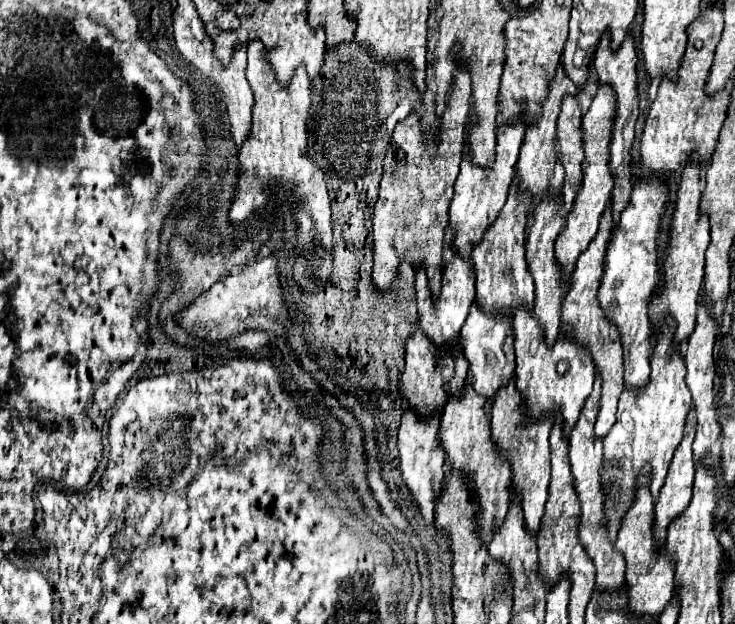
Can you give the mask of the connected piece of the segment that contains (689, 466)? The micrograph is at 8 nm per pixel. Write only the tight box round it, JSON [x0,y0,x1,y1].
[654,408,696,542]

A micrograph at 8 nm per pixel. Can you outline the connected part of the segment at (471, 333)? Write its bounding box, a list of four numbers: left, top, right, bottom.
[460,300,514,402]

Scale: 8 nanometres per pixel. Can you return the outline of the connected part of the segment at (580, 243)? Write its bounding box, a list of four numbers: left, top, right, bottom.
[555,84,616,278]

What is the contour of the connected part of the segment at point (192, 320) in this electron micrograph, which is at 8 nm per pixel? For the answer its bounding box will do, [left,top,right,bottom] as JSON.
[178,256,290,342]

